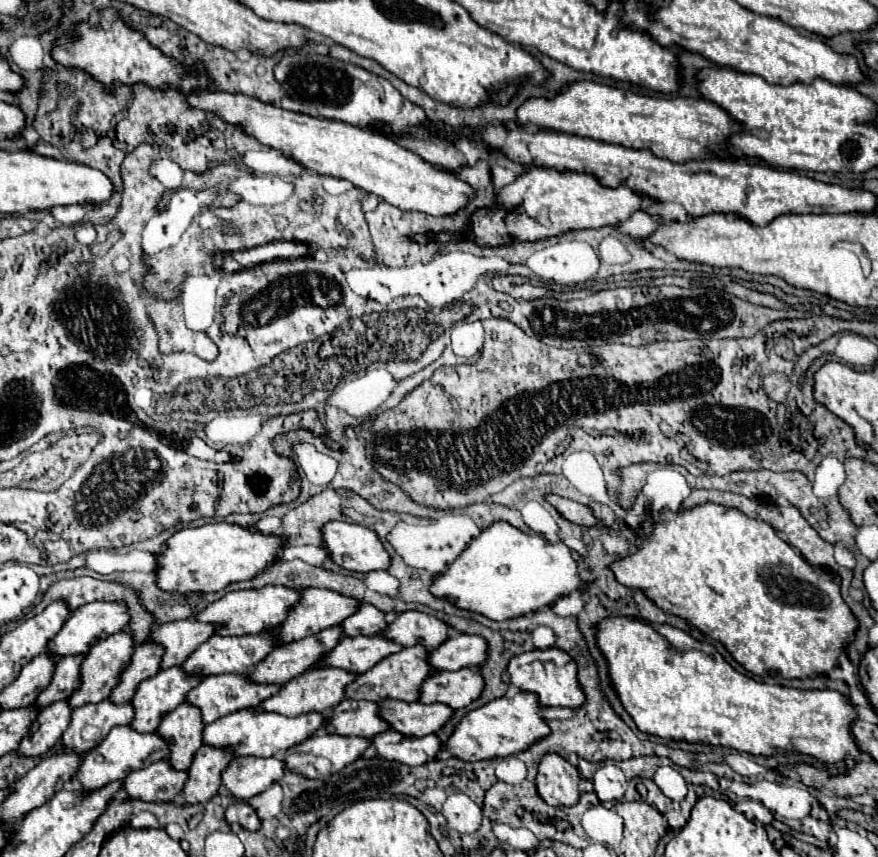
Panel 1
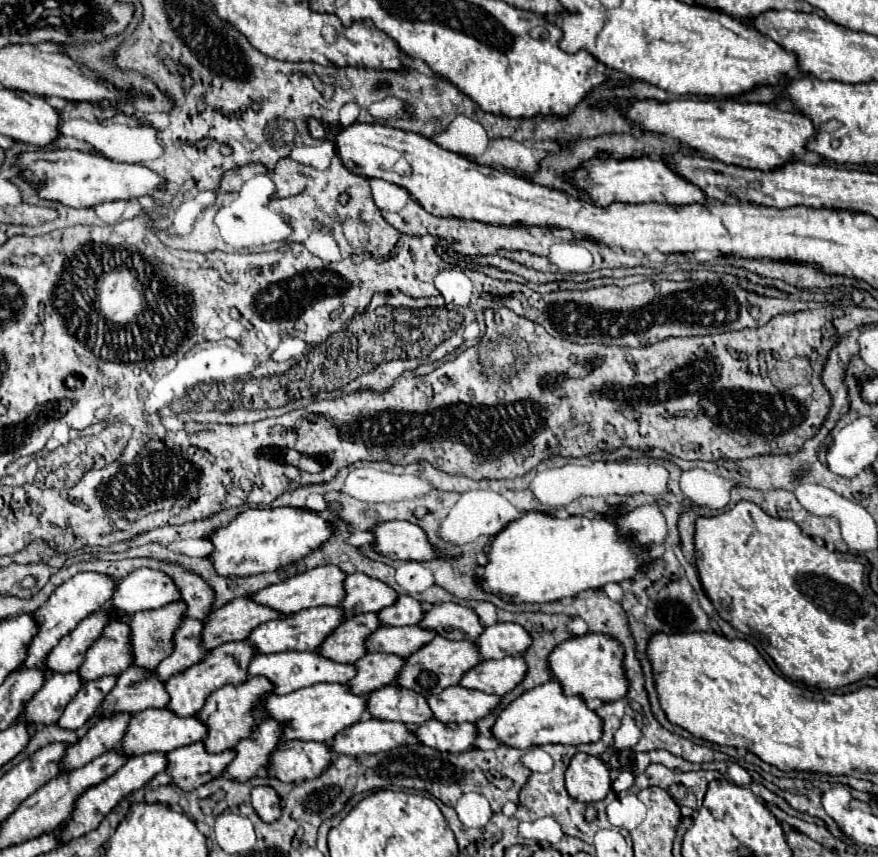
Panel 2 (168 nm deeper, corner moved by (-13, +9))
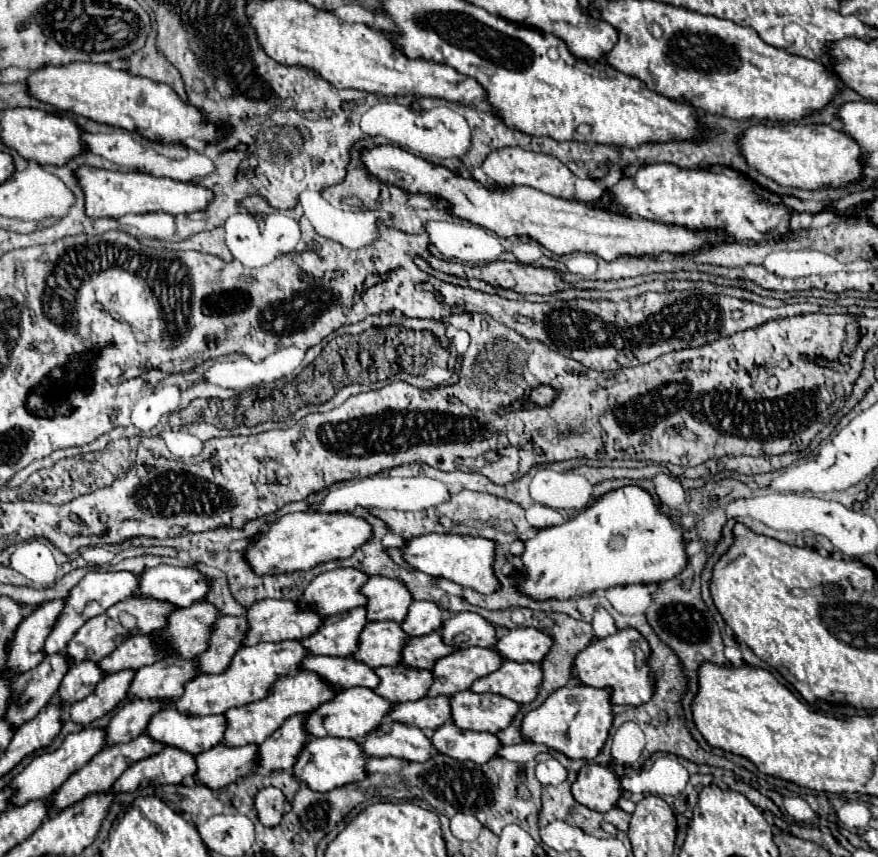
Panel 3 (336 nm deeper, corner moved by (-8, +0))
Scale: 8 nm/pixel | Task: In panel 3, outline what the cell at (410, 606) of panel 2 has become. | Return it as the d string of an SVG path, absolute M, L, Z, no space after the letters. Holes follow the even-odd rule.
M413 602L401 628L409 636L423 636L441 628L441 610L433 602Z

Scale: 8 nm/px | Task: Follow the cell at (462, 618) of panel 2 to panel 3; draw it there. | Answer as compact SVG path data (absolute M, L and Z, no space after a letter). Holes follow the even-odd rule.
M457 612L455 616L451 616L443 622L439 632L441 632L441 638L445 644L453 644L455 634L465 634L467 642L461 644L465 648L469 648L469 646L491 648L497 640L495 626L473 612Z

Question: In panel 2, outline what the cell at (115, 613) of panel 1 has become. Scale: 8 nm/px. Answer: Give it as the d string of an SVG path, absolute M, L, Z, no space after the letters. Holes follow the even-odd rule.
M142 567L120 579L108 607L118 609L118 613L134 615L144 609L160 609L178 599L180 591L166 573Z

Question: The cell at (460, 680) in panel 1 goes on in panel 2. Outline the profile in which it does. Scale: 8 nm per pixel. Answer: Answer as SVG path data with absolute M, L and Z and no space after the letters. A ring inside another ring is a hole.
M508 655L498 661L494 661L494 659L482 661L480 665L476 665L474 669L470 669L464 675L460 685L502 697L508 691L512 691L516 685L520 685L524 681L526 673L528 673L528 665L526 665L524 657Z

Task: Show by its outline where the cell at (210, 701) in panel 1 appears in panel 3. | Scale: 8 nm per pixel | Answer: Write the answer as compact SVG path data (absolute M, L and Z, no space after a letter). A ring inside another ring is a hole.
M309 656L299 666L301 670L309 670L315 674L321 674L333 690L345 690L351 686L363 686L363 688L375 688L379 684L379 678L375 672L353 660L353 658L333 658L333 656Z

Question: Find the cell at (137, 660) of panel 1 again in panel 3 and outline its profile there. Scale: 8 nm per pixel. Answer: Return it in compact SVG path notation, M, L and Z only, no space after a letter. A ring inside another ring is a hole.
M221 616L209 632L209 650L197 656L197 670L203 674L221 674L233 654L239 650L243 634L247 630L245 616Z

